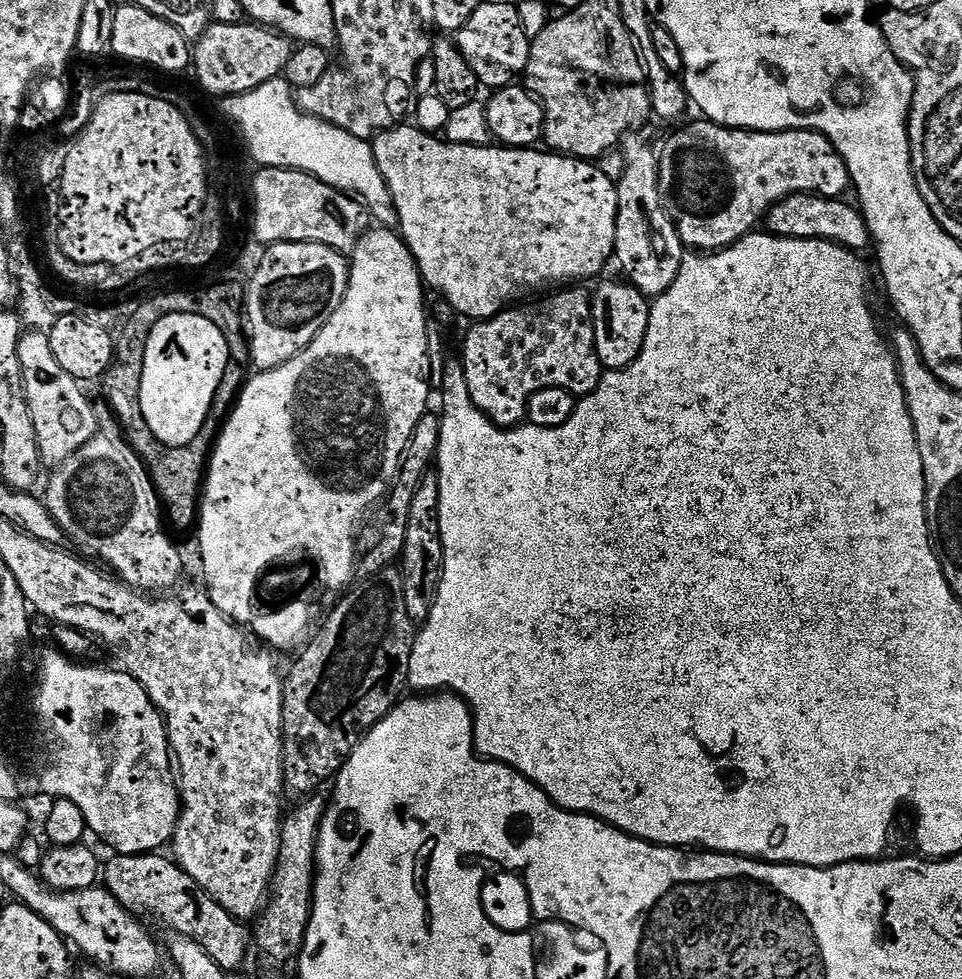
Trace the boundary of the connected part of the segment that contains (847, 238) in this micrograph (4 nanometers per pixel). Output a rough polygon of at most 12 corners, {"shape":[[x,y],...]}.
{"shape":[[792,196],[766,218],[785,240],[831,240],[857,254],[873,243],[844,198]]}

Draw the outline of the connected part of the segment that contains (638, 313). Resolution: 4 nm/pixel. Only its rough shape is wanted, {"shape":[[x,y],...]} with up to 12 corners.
{"shape":[[631,283],[594,294],[596,352],[605,369],[641,359],[654,319]]}

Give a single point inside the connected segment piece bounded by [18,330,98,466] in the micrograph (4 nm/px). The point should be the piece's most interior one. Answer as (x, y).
(57, 404)

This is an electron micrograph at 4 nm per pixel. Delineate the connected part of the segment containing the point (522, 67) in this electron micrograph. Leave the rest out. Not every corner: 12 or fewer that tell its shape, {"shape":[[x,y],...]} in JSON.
{"shape":[[486,2],[458,44],[488,90],[529,71],[520,9]]}

